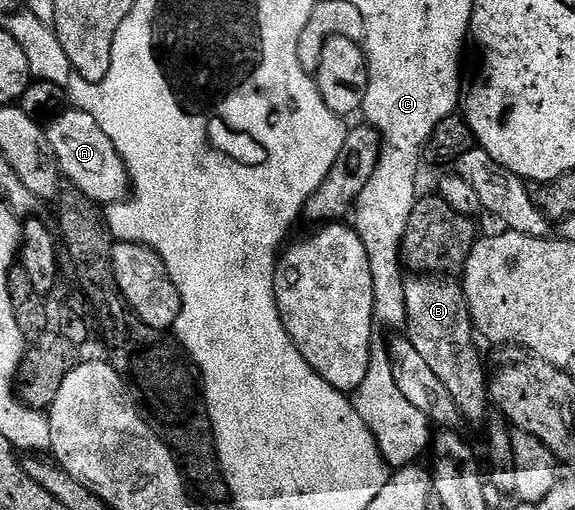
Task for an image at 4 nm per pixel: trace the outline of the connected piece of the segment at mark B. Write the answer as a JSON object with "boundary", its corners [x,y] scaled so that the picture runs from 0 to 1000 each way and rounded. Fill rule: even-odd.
{"boundary":[[[723,535],[704,545],[703,565],[710,624],[706,663],[748,714],[748,725],[760,735],[762,747],[776,755],[783,778],[790,778],[790,794],[797,794],[802,816],[809,824],[840,824],[850,812],[849,798],[852,806],[852,735],[845,725],[845,712],[835,706],[833,684],[828,682],[831,657],[821,637],[821,616],[807,580],[805,561],[779,543]]]}

